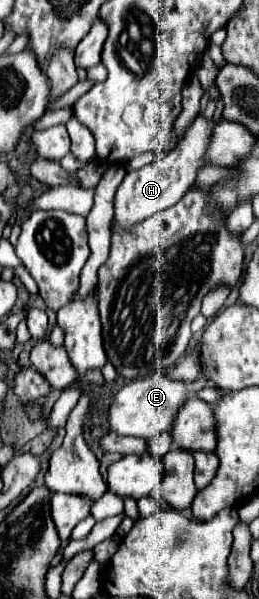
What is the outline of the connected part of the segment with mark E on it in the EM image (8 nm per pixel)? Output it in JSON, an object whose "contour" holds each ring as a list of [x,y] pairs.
{"contour":[[[153,373],[149,377],[135,379],[115,395],[109,409],[109,427],[119,435],[131,435],[141,439],[149,439],[163,431],[171,431],[175,415],[189,399],[189,393],[197,393],[207,385],[209,385],[207,377],[199,377],[195,381],[179,381],[171,379],[165,373]]]}

